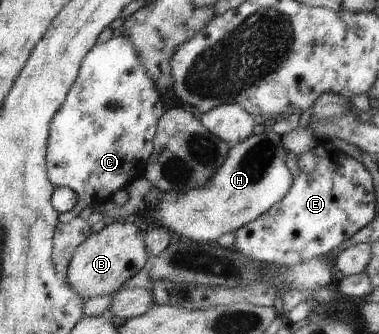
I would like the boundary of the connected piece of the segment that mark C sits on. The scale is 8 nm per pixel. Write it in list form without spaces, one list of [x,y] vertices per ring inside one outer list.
[[[122,35],[96,44],[83,58],[78,80],[50,122],[48,174],[55,188],[71,188],[77,196],[76,206],[59,214],[60,223],[74,221],[88,206],[110,199],[132,178],[143,176],[155,148],[156,124],[163,114],[155,81],[144,70],[134,44]]]

